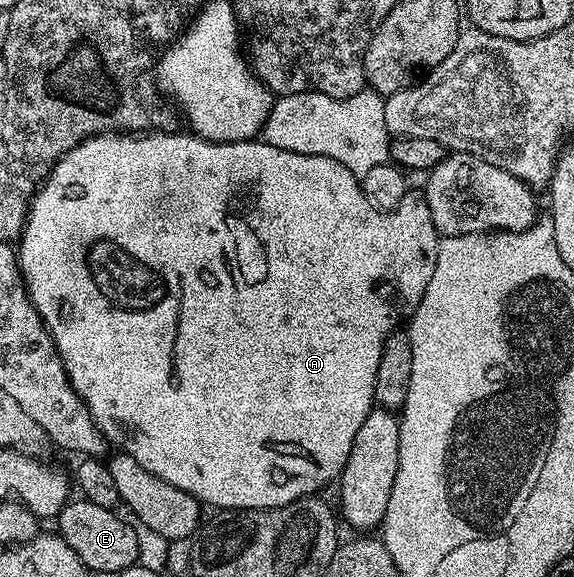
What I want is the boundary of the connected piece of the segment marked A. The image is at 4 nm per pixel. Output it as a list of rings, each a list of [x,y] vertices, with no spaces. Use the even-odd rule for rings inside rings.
[[[183,131],[161,132],[151,134],[105,134],[92,136],[78,146],[74,146],[53,168],[48,169],[42,186],[36,189],[32,203],[28,205],[28,220],[24,223],[24,233],[18,241],[18,259],[20,272],[28,285],[28,296],[32,305],[43,318],[73,390],[84,399],[84,405],[90,410],[94,422],[104,433],[104,439],[109,442],[117,440],[123,451],[138,462],[150,474],[170,482],[170,486],[178,486],[178,490],[186,490],[201,505],[213,504],[216,510],[231,510],[233,508],[281,508],[305,496],[316,496],[319,488],[328,483],[339,481],[344,472],[346,458],[350,458],[350,450],[354,446],[354,437],[362,422],[366,422],[366,414],[370,414],[376,404],[376,379],[378,378],[378,362],[382,358],[384,343],[391,332],[397,331],[405,322],[411,321],[418,310],[418,302],[422,302],[422,294],[426,294],[426,286],[430,286],[430,278],[434,275],[434,266],[438,262],[438,246],[441,235],[434,226],[434,218],[430,218],[430,206],[426,202],[423,191],[410,190],[402,198],[402,202],[393,212],[380,212],[370,202],[364,193],[363,183],[353,172],[346,170],[342,162],[334,162],[334,158],[326,158],[318,154],[294,154],[290,150],[278,150],[278,146],[265,144],[263,139],[253,138],[242,142],[226,142],[219,144],[213,140],[204,140],[195,134],[183,136]]]

